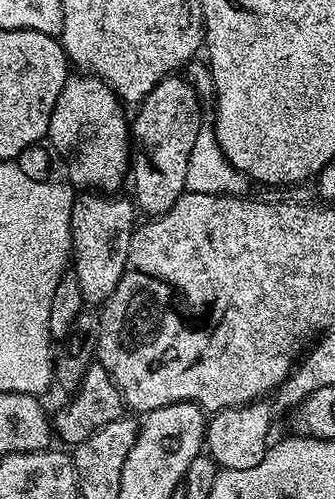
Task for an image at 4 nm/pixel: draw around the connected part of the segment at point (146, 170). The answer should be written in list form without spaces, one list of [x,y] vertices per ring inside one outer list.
[[[170,74],[164,76],[151,94],[147,94],[140,104],[136,105],[137,117],[131,120],[131,184],[133,180],[133,192],[135,204],[146,213],[146,217],[162,216],[175,206],[175,202],[186,192],[187,164],[191,157],[192,147],[195,145],[196,135],[203,127],[201,121],[202,97],[188,79],[181,74]]]

